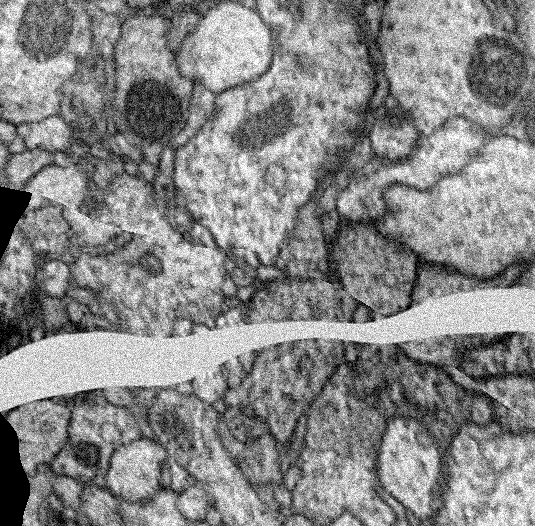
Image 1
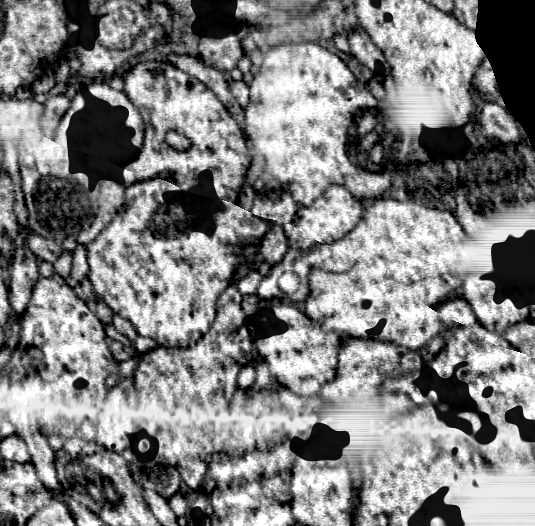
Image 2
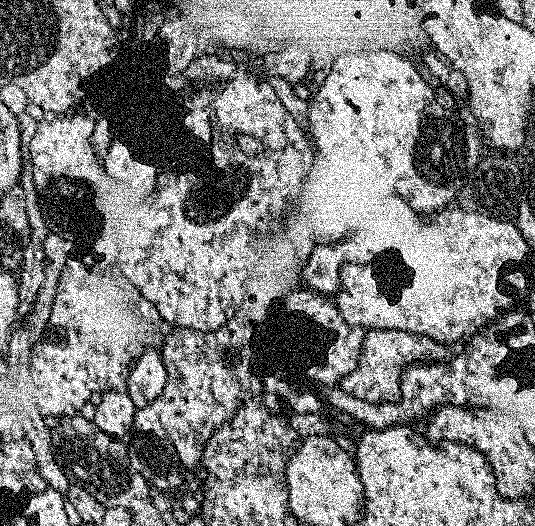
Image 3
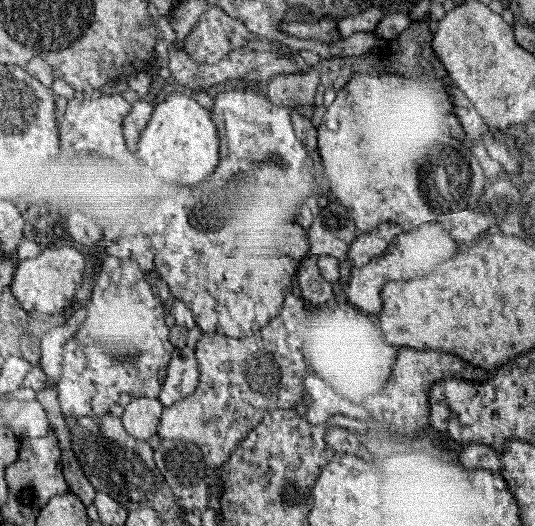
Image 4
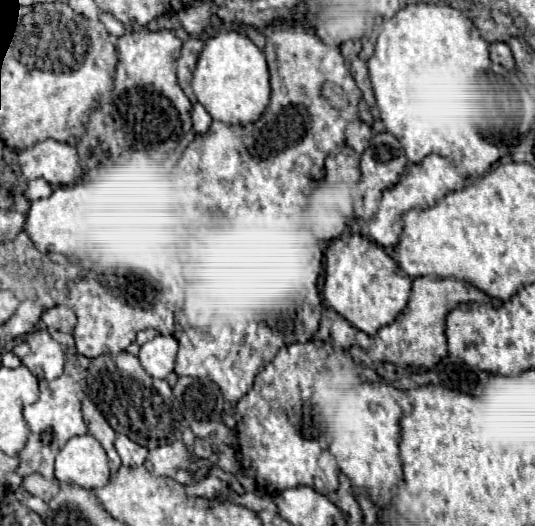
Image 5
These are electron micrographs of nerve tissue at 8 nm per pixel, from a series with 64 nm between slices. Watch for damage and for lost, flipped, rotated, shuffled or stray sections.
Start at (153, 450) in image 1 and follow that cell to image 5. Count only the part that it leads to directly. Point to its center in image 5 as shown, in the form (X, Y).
(83, 463)

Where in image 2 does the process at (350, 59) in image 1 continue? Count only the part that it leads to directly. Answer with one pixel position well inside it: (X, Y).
(162, 263)

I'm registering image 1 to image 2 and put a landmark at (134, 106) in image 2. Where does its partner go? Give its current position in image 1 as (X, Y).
(266, 26)

